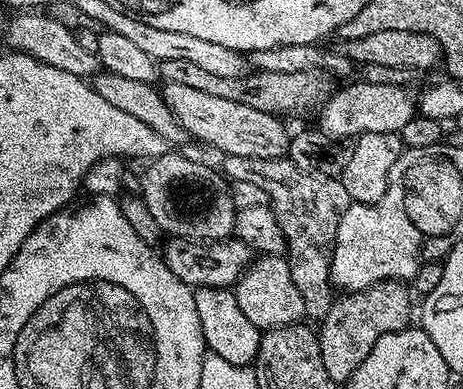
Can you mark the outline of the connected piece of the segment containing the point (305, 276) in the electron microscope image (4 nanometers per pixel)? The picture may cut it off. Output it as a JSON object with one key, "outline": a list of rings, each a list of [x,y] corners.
{"outline":[[[225,156],[223,161],[233,178],[251,177],[262,191],[268,193],[278,227],[282,227],[282,235],[288,244],[286,260],[294,275],[294,283],[298,283],[302,291],[304,312],[309,318],[322,319],[332,310],[334,300],[332,252],[336,246],[340,215],[348,210],[350,204],[346,187],[335,177],[299,170],[284,157],[250,159]]]}

